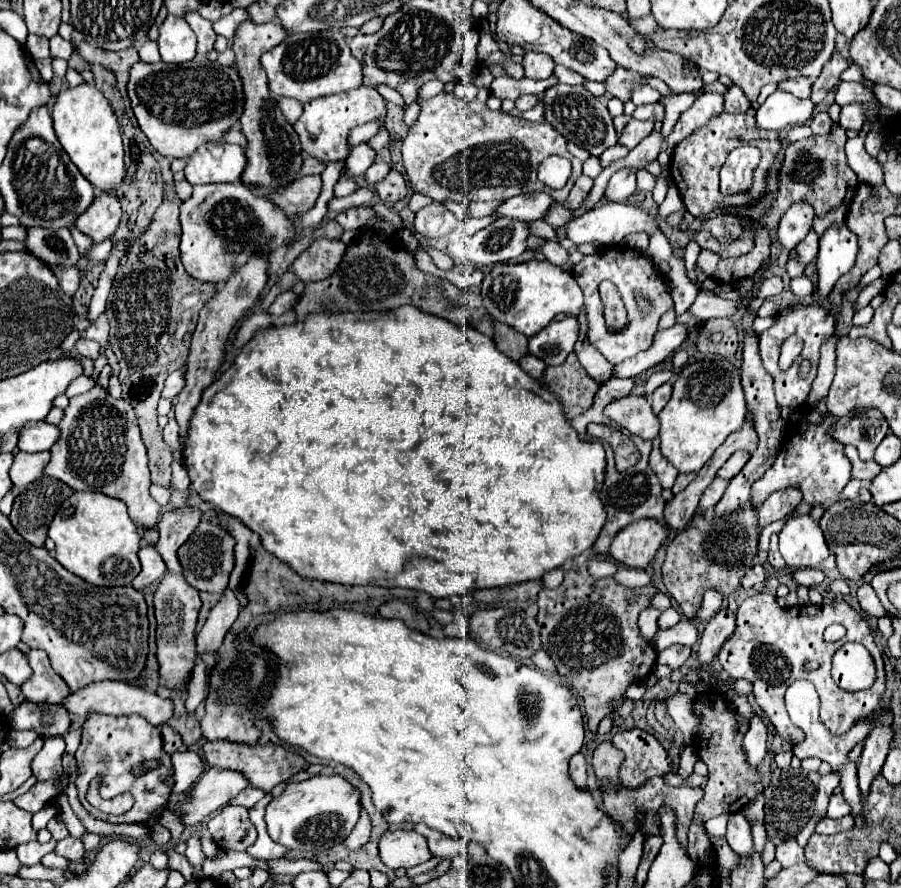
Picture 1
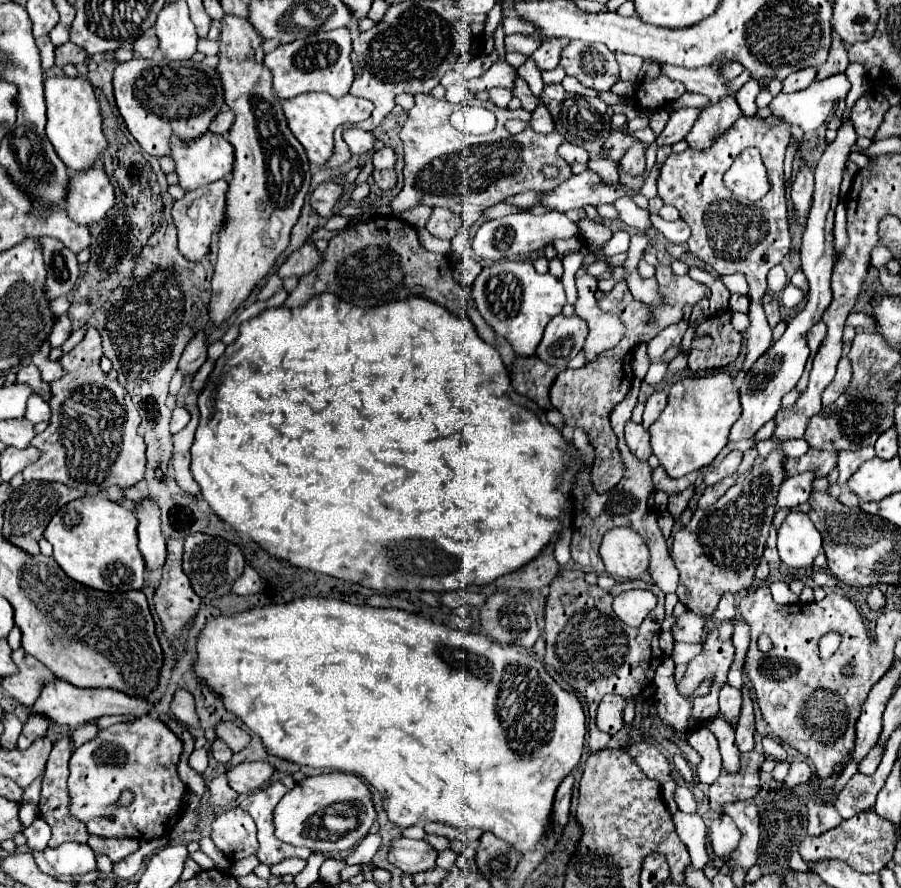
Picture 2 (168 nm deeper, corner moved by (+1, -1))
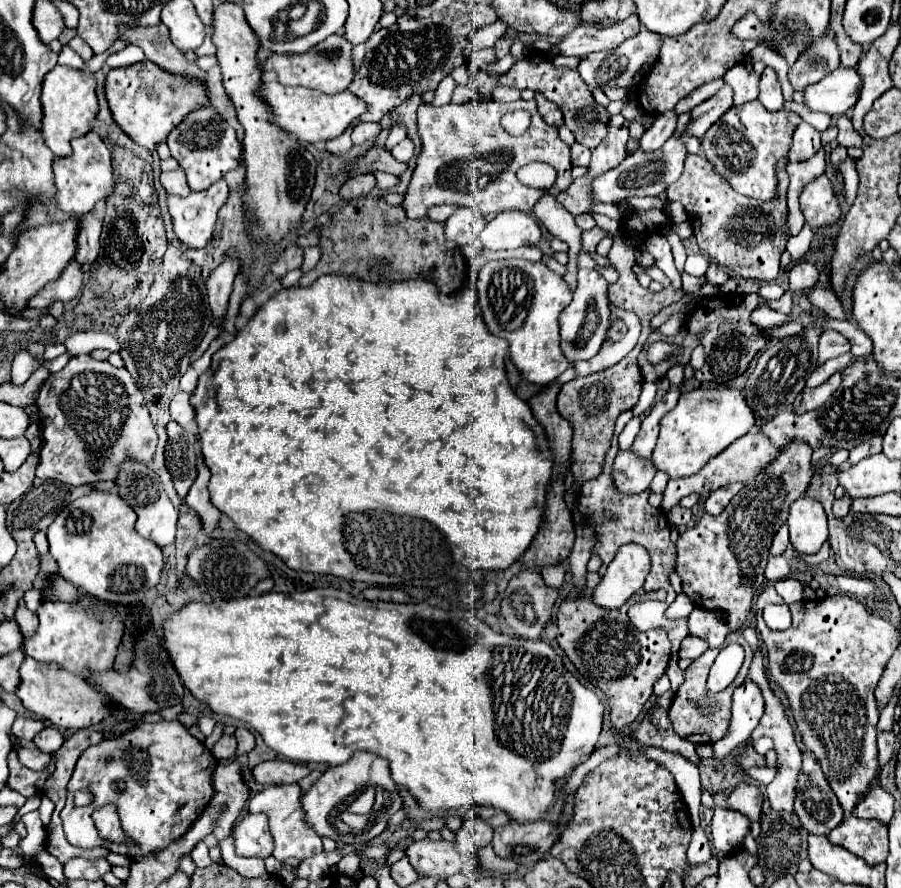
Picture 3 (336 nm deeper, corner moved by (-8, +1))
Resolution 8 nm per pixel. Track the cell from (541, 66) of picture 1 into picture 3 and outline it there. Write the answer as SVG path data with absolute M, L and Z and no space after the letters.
M635 13L629 15L629 19L617 23L615 27L609 29L589 29L589 27L579 27L571 35L559 39L553 45L553 51L559 55L577 55L583 57L591 51L603 51L617 47L625 37L629 39L639 31L639 19Z

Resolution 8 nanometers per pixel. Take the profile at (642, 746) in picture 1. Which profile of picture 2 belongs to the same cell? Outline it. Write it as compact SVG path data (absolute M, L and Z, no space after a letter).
M638 743L638 745L632 745L630 749L626 749L632 759L640 765L640 769L650 777L650 779L656 779L660 781L662 785L662 795L666 801L670 801L670 811L676 813L676 803L674 803L674 787L676 787L676 781L672 779L670 775L670 769L668 769L668 759L650 743Z

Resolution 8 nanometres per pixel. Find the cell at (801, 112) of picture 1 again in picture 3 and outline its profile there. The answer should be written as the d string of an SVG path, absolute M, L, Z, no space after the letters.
M839 67L819 83L813 83L811 87L807 87L803 91L803 97L805 97L803 103L811 111L839 117L855 105L859 91L861 91L859 73Z

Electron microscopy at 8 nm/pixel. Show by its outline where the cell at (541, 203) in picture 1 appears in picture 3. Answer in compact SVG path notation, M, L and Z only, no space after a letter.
M673 135L659 151L635 151L627 155L627 159L601 175L597 175L591 181L591 197L597 203L621 203L631 197L647 197L647 195L661 195L665 187L669 187L679 175L683 173L683 161L685 161L685 147L679 143L679 135Z

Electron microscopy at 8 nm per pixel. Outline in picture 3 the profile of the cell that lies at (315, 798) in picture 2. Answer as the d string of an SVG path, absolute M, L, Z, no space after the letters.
M359 751L357 755L353 755L351 761L343 763L343 765L337 765L337 767L331 767L327 769L319 781L315 781L315 785L299 799L301 801L301 809L305 813L305 823L319 835L319 837L329 837L333 841L343 841L347 843L347 835L339 833L335 825L329 823L329 813L331 809L335 809L335 805L339 805L345 797L351 797L355 795L357 791L363 791L367 789L371 783L371 787L397 787L391 777L389 777L389 767L387 767L387 761L373 755L373 753L365 753L365 751Z

